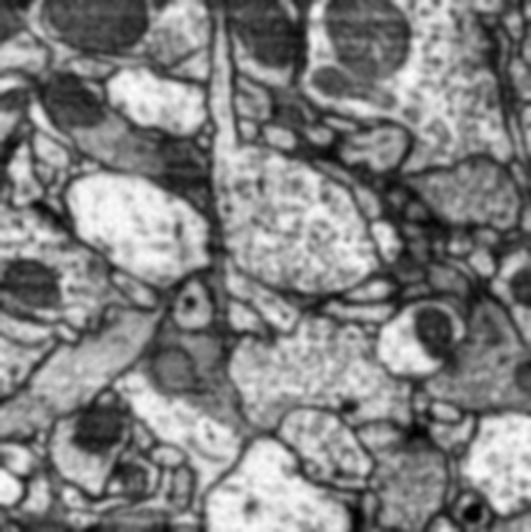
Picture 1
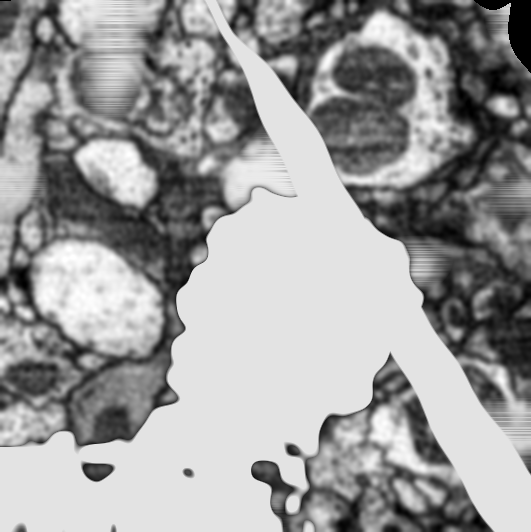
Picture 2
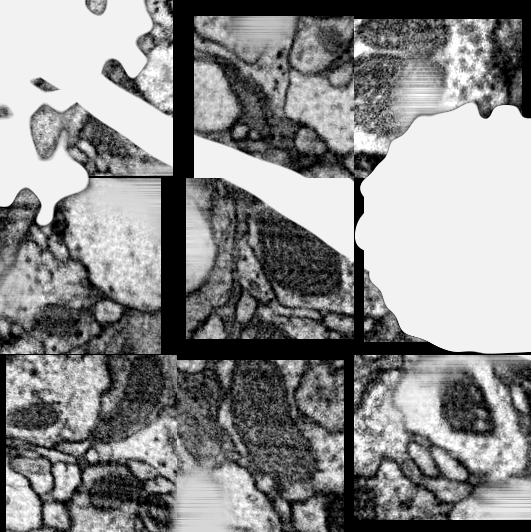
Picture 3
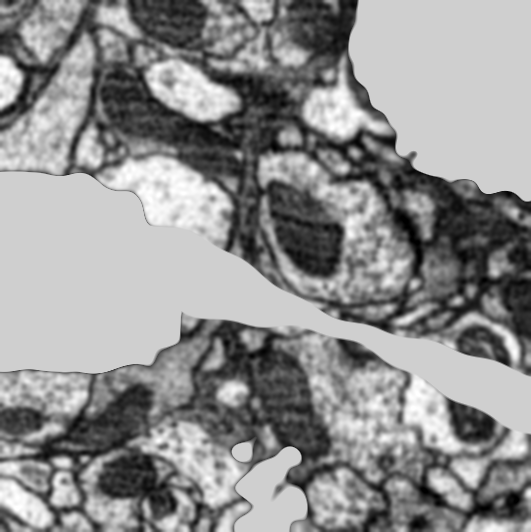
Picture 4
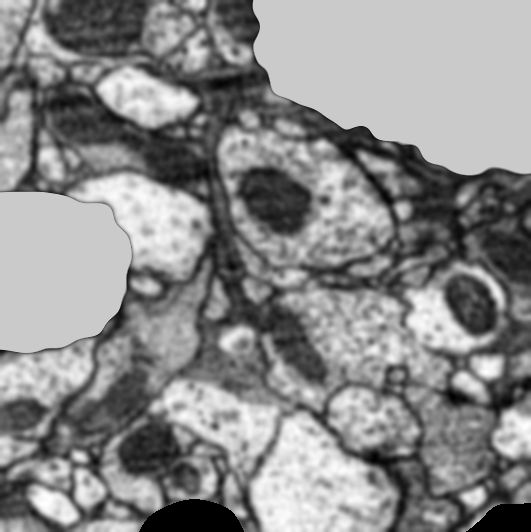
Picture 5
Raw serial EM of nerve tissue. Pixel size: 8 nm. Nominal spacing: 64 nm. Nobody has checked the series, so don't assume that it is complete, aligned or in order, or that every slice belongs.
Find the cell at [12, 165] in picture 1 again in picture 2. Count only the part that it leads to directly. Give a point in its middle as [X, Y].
[0, 300]

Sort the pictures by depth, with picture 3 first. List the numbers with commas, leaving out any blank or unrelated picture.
3, 2, 4, 5, 1

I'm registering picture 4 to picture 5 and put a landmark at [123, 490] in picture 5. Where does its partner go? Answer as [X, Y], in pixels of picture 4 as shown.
[102, 505]

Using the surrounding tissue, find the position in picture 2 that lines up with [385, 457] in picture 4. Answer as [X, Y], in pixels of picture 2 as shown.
[359, 475]

